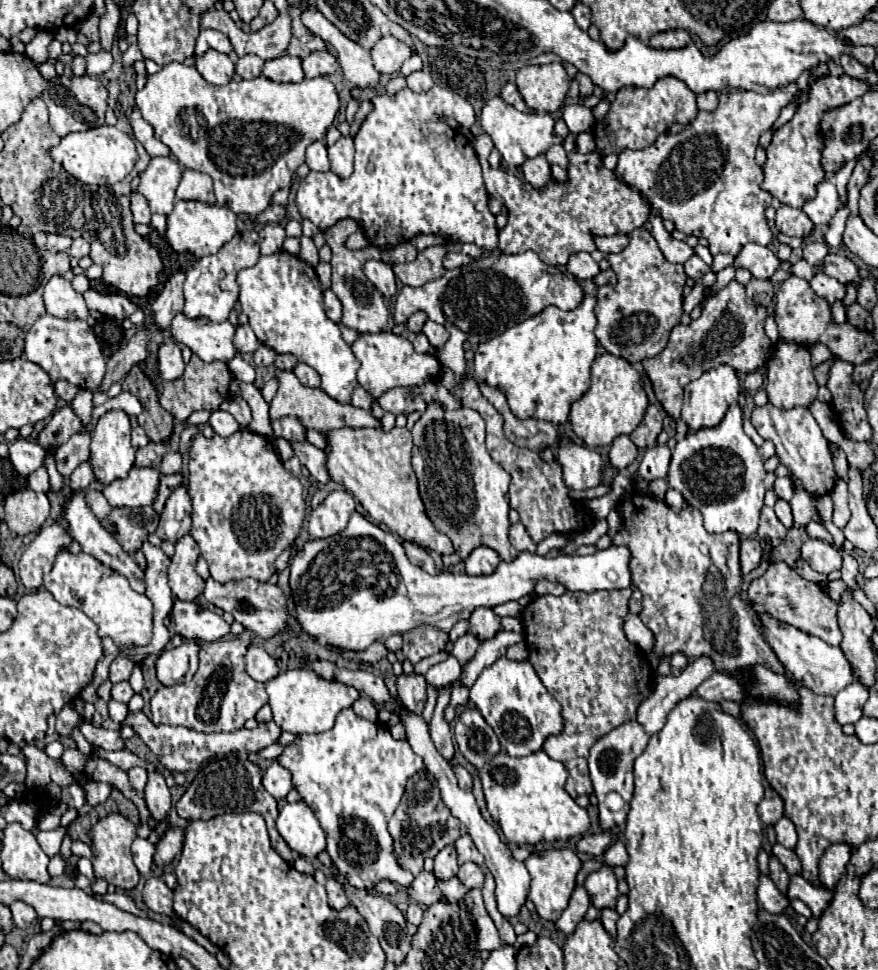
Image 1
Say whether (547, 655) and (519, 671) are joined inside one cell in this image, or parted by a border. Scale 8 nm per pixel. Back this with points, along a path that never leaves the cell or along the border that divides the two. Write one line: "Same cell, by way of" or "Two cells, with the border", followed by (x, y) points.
Two cells, with the border (528, 659), (536, 669), (540, 680), (548, 689), (548, 692), (560, 702), (562, 710)

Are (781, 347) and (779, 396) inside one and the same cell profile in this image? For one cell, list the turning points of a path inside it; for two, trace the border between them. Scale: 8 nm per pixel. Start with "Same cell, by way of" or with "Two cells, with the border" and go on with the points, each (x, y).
Same cell, by way of (784, 372)

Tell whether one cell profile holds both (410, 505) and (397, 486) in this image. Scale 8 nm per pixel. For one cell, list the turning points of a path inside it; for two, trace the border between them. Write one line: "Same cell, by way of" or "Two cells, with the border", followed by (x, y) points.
Same cell, by way of (401, 498)

